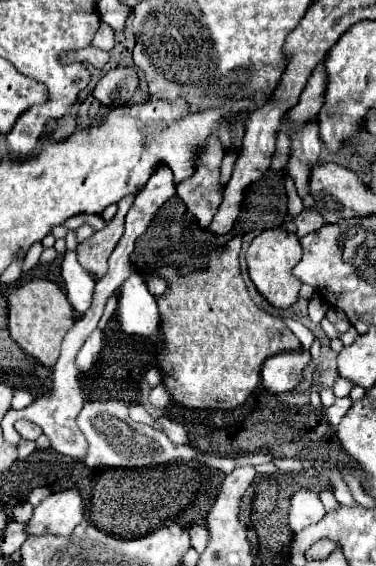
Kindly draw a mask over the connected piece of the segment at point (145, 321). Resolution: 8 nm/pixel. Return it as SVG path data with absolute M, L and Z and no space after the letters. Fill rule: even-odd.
M134 271L122 285L114 319L126 335L150 337L158 329L160 313L156 299L148 293L146 283L138 271Z

